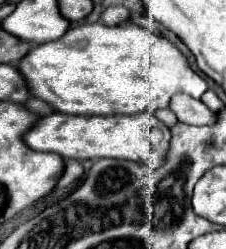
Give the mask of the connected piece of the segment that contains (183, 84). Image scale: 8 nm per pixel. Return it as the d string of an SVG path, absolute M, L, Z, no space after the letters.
M127 22L121 26L105 26L105 24L83 24L77 28L69 28L61 40L39 44L33 48L17 68L25 76L35 98L49 102L55 110L63 114L139 114L139 112L155 112L161 108L169 108L169 102L175 94L189 94L199 100L203 92L209 88L207 82L191 68L187 56L171 44L167 38L157 36L139 24Z

